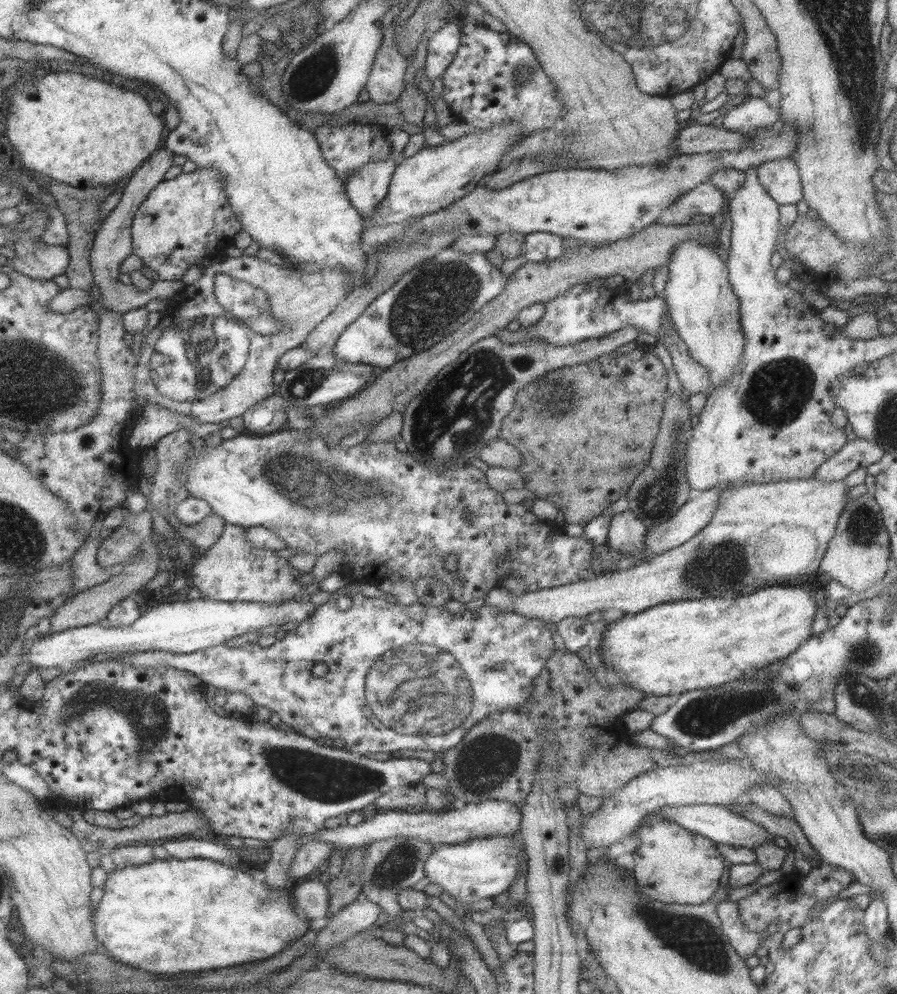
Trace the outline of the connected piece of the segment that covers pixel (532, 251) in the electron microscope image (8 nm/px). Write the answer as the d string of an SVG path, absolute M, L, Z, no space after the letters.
M534 232L525 235L520 254L526 261L539 263L557 258L564 251L556 234Z

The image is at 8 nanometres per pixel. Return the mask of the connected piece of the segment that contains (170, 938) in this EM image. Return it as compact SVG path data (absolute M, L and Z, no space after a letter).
M175 858L155 859L139 866L125 866L113 870L107 875L107 880L100 892L101 898L92 912L93 936L95 941L105 948L115 962L129 964L133 968L139 968L145 972L169 972L169 975L196 973L203 970L225 968L236 964L243 964L253 960L263 960L277 954L281 948L285 948L289 942L301 938L307 929L316 929L303 914L300 908L295 907L295 898L292 898L291 888L287 885L283 889L269 889L263 882L255 881L249 876L246 867L230 865L226 862L209 860L205 858L189 858L177 860Z

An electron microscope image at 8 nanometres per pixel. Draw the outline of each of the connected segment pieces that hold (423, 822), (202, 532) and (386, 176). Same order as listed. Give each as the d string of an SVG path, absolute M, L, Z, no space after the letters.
M489 799L479 804L456 803L447 806L439 812L427 809L421 812L407 812L398 810L378 810L369 821L363 821L357 826L342 823L337 828L325 829L313 834L313 842L331 844L335 850L347 852L359 847L385 840L391 837L411 839L416 837L433 845L449 845L463 843L472 839L484 837L511 837L520 831L521 808L497 799Z
M216 514L207 515L192 525L183 524L176 518L170 518L169 523L177 534L189 541L196 553L207 550L220 537L225 524Z
M387 155L384 159L377 162L368 162L361 165L358 169L353 169L342 180L345 196L347 196L351 206L354 206L361 216L369 216L378 205L378 202L381 202L395 167L395 162L392 161L391 156Z

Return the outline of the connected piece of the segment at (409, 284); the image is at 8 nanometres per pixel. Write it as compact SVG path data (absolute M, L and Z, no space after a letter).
M444 248L431 258L420 262L406 274L401 275L389 290L378 294L362 313L345 326L332 348L335 359L347 363L361 363L369 367L387 369L399 360L408 358L427 350L440 342L447 334L453 333L477 312L486 302L492 300L505 286L508 276L503 278L499 268L495 268L485 259L483 252L458 252L452 248Z

